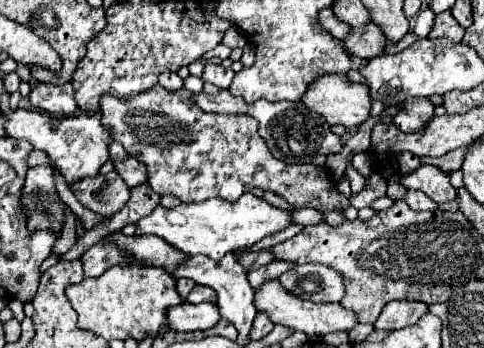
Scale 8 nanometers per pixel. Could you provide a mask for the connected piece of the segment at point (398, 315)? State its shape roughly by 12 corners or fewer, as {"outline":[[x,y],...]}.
{"outline":[[390,302],[374,322],[386,330],[416,324],[428,304]]}

